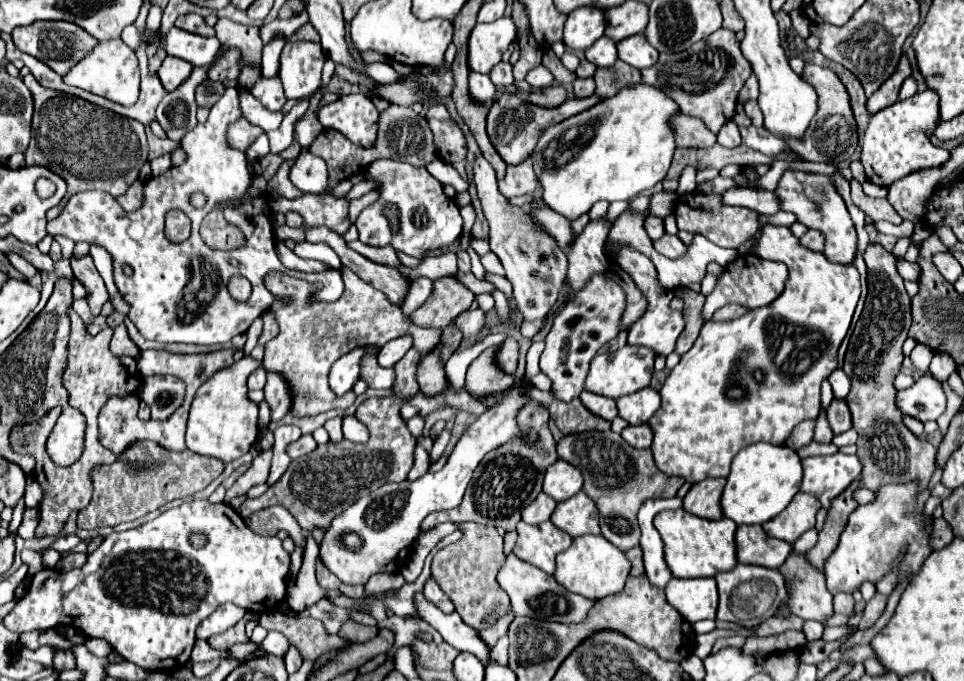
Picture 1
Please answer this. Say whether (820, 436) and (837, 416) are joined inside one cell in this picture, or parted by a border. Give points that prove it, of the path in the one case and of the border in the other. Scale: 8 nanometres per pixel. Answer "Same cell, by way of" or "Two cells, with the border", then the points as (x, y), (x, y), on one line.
Two cells, with the border (825, 412), (826, 419), (830, 424), (830, 429), (832, 430), (832, 433), (835, 436)

